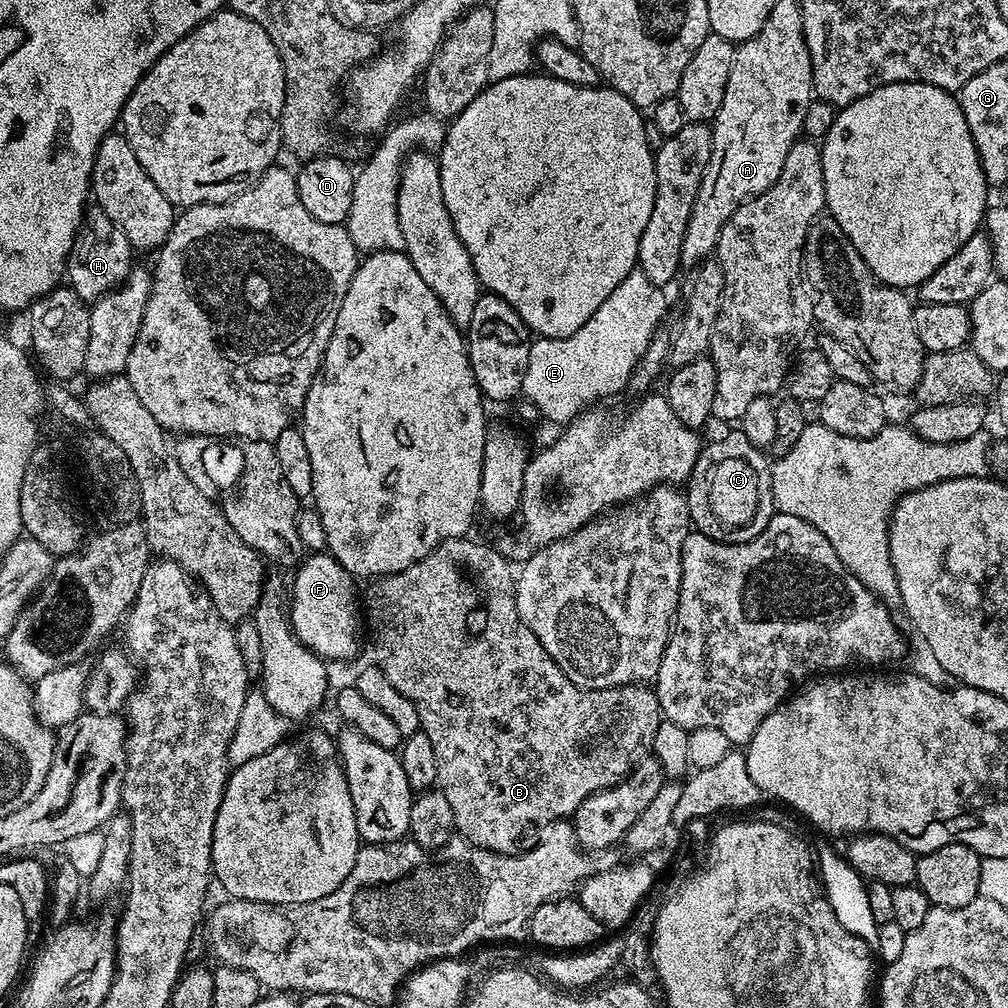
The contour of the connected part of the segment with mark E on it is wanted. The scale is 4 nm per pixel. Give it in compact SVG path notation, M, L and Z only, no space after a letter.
M634 270L614 286L614 291L598 310L582 326L582 330L574 330L570 338L555 340L554 338L533 339L530 346L530 362L526 366L526 378L522 396L527 403L532 404L540 412L541 417L546 421L553 420L559 426L567 426L571 420L575 420L581 412L587 412L599 400L607 396L616 396L620 391L628 388L628 380L632 377L637 362L642 358L652 341L652 337L661 331L660 322L664 318L664 311L668 308L668 300L665 289L654 286L646 274Z

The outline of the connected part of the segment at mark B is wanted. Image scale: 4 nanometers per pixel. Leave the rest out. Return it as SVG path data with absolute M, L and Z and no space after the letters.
M461 538L447 540L439 544L426 558L414 562L414 566L406 566L406 570L398 570L389 576L378 576L371 581L368 589L363 589L362 616L366 621L366 632L372 635L372 652L376 655L375 667L386 674L386 679L398 689L405 698L414 702L414 710L418 710L420 731L430 738L434 745L434 758L438 762L436 784L438 791L450 802L453 811L455 831L470 841L474 846L485 848L498 854L517 856L532 847L541 826L553 824L556 820L575 817L578 806L590 798L590 794L612 788L621 784L624 777L632 771L637 759L636 751L640 743L651 741L658 730L662 719L660 703L655 691L644 684L623 684L613 688L580 688L546 654L542 642L522 622L516 605L516 581L514 568L502 553L488 544L479 544L476 540Z

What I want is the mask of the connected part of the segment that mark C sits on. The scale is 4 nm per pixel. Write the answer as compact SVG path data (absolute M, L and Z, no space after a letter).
M733 430L717 440L703 445L694 462L694 470L686 481L688 513L692 519L692 528L706 534L711 540L721 540L723 544L745 544L754 539L770 522L776 503L772 493L772 464L761 449L750 442L743 432Z

